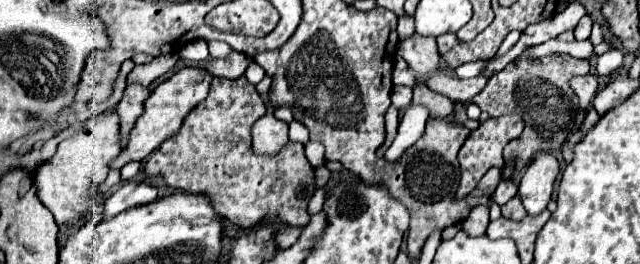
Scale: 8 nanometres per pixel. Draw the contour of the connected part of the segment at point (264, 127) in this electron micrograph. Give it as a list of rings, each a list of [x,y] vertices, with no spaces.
[[[273,113],[263,115],[251,129],[253,151],[257,155],[275,155],[289,141],[287,123],[273,117]]]

